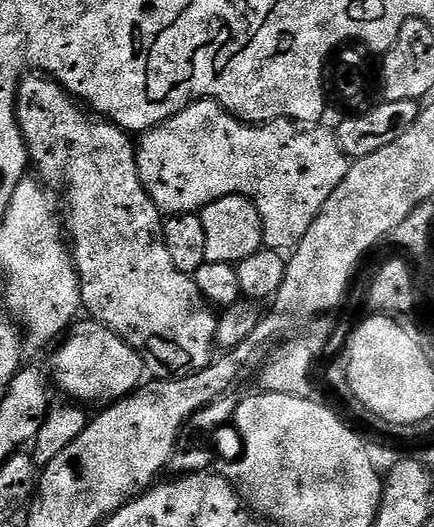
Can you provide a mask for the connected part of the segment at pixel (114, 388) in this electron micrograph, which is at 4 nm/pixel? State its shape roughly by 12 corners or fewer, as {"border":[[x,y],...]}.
{"border":[[79,320],[52,381],[105,407],[143,384],[144,358],[106,325]]}

